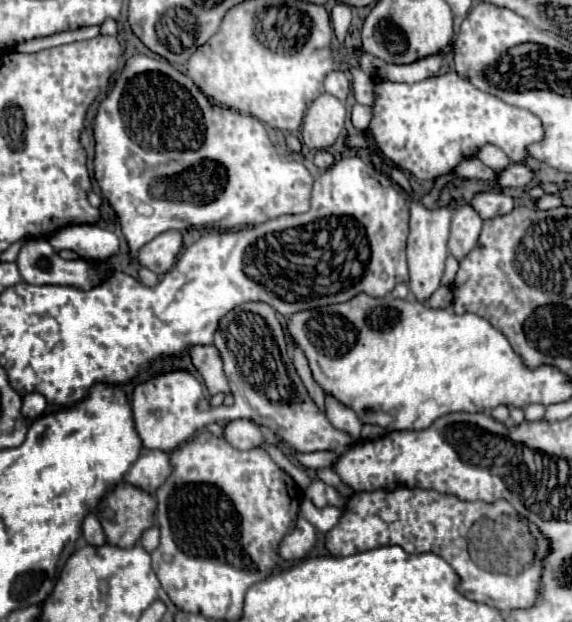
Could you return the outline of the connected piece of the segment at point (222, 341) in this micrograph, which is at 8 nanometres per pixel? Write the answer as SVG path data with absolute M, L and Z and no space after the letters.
M246 302L236 306L220 318L218 330L214 334L214 346L220 352L224 374L232 388L234 404L230 408L220 406L212 410L222 410L230 420L248 418L256 424L268 426L296 452L332 448L332 452L342 454L346 448L350 448L350 436L332 428L326 416L318 412L310 400L300 376L292 366L292 360L288 358L284 332L276 320L274 308L264 302Z

